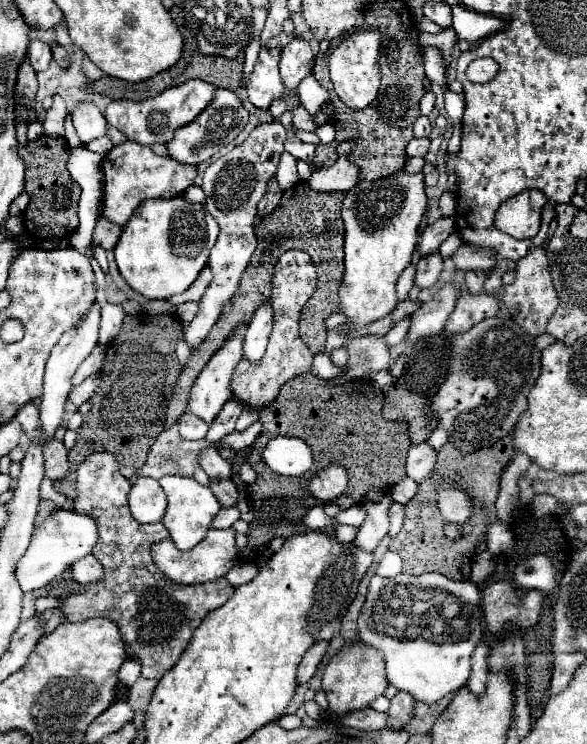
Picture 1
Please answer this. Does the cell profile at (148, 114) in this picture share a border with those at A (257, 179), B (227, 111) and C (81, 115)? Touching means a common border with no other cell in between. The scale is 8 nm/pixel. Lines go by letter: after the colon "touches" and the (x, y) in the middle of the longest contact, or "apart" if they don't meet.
A: apart
B: touches (194, 117)
C: touches (105, 119)

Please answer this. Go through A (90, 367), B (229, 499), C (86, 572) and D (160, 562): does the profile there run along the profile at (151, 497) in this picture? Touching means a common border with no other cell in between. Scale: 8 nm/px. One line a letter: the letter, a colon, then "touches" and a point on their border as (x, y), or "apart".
A: apart
B: apart
C: apart
D: apart

